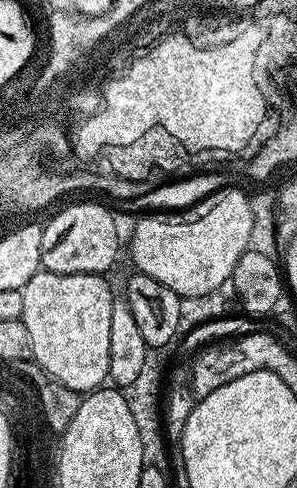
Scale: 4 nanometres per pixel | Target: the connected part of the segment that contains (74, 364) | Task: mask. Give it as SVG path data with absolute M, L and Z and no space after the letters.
M39 271L25 283L22 320L31 337L33 360L51 378L88 394L109 380L111 310L115 293L101 274L55 274Z

